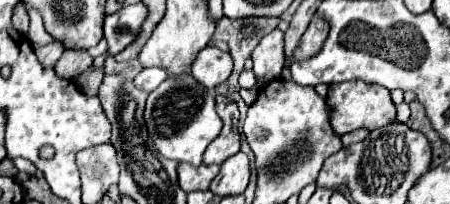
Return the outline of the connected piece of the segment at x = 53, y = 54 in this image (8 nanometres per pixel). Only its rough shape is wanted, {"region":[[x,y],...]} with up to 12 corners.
{"region":[[51,44],[35,48],[35,54],[43,66],[53,68],[61,58],[63,44]]}

